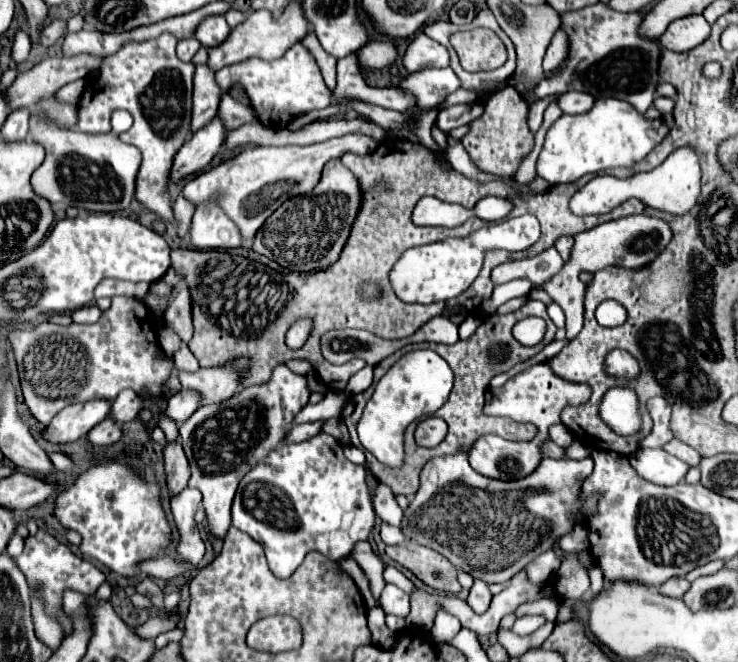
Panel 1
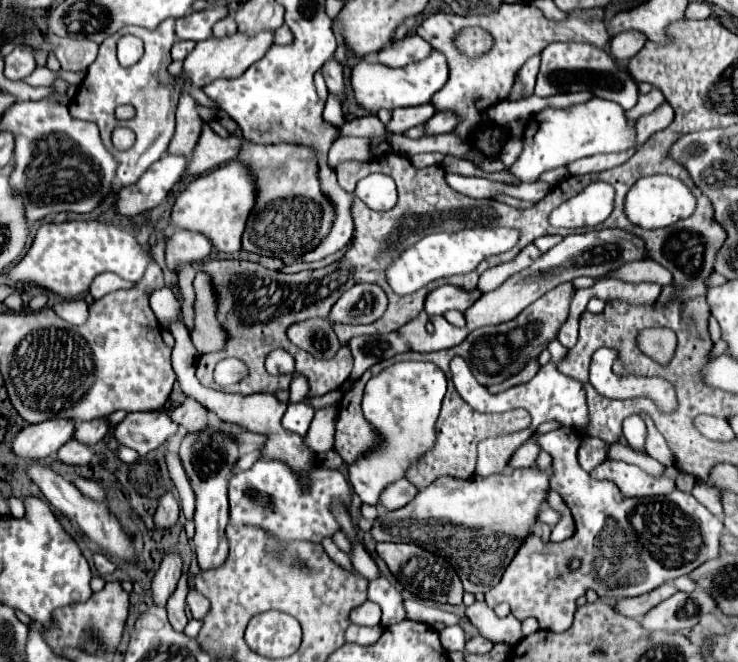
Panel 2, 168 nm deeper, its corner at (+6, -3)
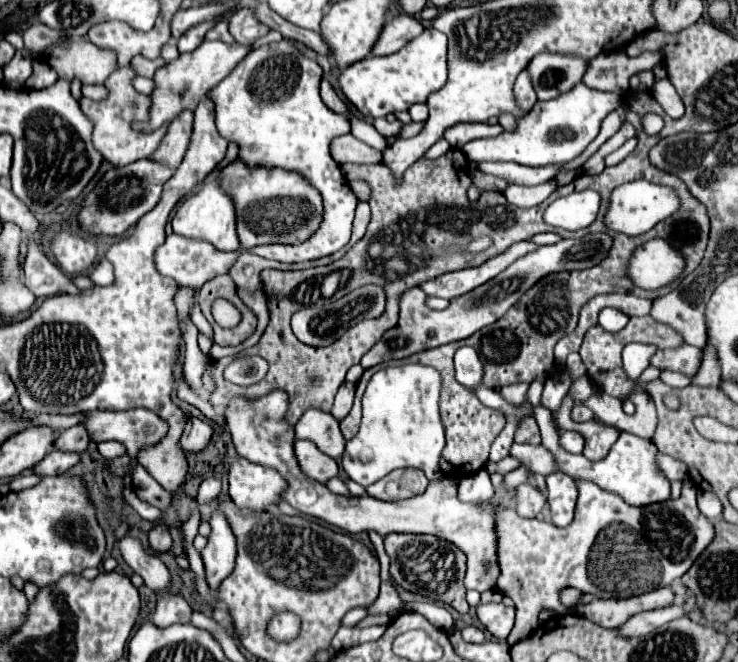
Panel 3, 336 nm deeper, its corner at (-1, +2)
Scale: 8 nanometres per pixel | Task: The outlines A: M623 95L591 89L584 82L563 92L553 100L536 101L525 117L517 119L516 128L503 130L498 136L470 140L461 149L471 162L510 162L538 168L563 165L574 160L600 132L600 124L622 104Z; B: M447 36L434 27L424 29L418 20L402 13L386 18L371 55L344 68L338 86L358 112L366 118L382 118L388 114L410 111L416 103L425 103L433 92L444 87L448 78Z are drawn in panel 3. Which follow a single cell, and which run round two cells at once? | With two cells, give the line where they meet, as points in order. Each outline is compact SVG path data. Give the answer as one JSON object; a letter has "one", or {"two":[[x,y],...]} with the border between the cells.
{"A":"one","B":{"two":[[425,29],[392,53],[387,55],[371,55]]}}

